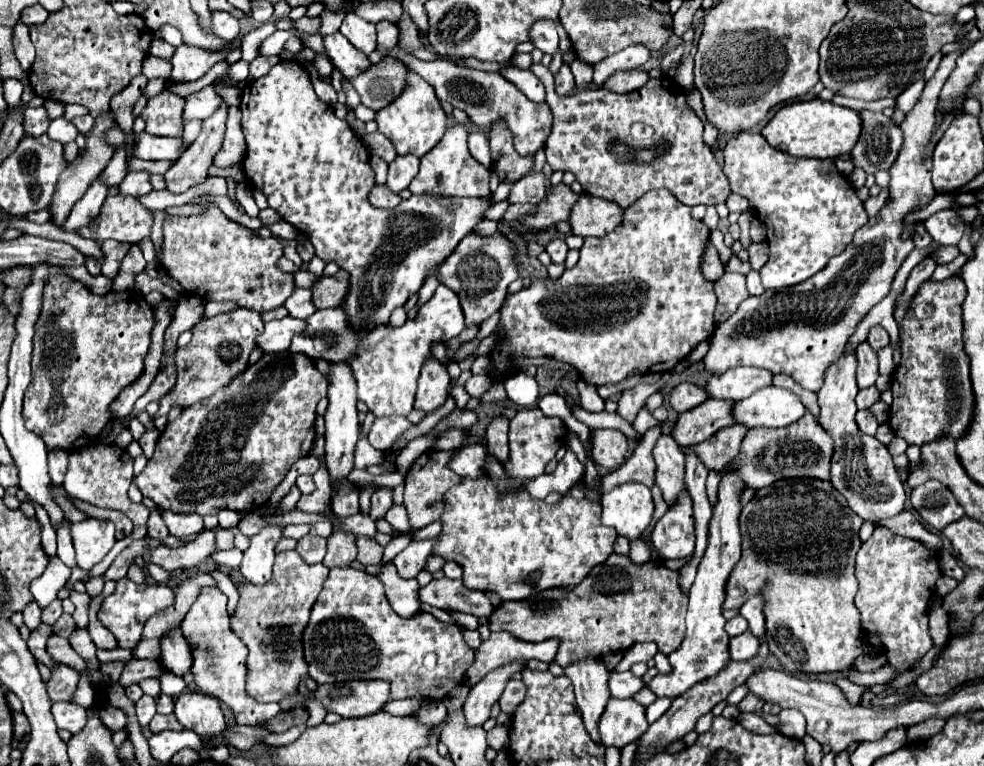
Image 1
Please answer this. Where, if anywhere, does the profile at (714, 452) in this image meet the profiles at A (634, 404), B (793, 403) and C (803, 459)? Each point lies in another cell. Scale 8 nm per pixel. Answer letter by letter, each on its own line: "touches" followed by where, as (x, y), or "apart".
A: apart
B: touches (744, 424)
C: touches (741, 443)

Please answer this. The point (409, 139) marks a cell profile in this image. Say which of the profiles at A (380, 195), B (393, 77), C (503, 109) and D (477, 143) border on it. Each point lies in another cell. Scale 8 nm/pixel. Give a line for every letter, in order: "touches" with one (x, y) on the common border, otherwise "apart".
A: apart
B: touches (398, 94)
C: touches (426, 80)
D: apart

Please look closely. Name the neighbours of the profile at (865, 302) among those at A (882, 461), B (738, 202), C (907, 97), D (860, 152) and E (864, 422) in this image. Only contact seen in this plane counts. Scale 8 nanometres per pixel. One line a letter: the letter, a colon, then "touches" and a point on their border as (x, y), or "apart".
A: touches (827, 369)
B: apart
C: touches (917, 99)
D: touches (900, 148)
E: apart

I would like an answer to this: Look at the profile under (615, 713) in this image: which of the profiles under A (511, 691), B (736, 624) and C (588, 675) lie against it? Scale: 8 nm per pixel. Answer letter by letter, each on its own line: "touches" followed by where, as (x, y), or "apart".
A: apart
B: apart
C: touches (598, 720)

